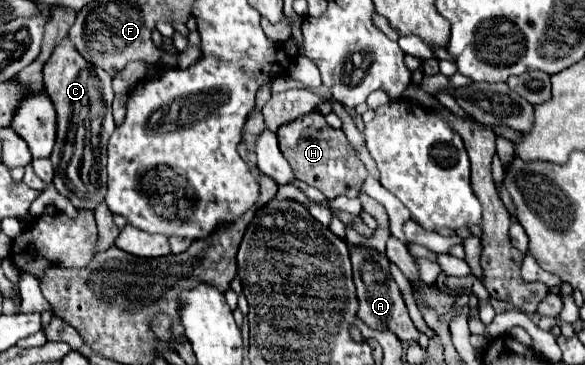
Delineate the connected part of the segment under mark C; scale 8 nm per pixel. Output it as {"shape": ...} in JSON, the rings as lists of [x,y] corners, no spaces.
{"shape":[[[65,37],[51,53],[43,67],[43,83],[57,111],[57,143],[51,155],[55,165],[55,189],[75,207],[95,209],[105,199],[107,191],[107,141],[115,131],[111,103],[111,75],[77,53],[69,37]]]}

